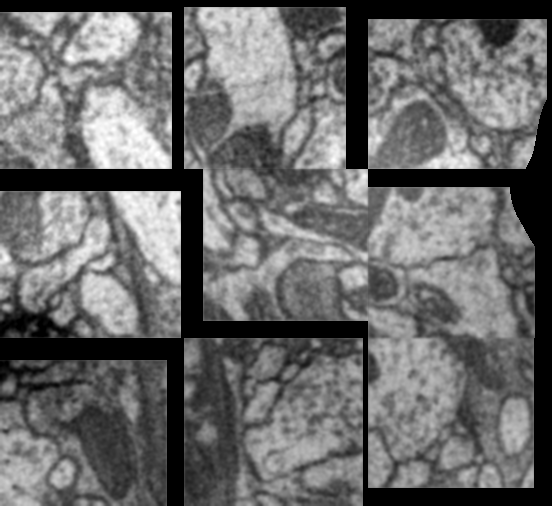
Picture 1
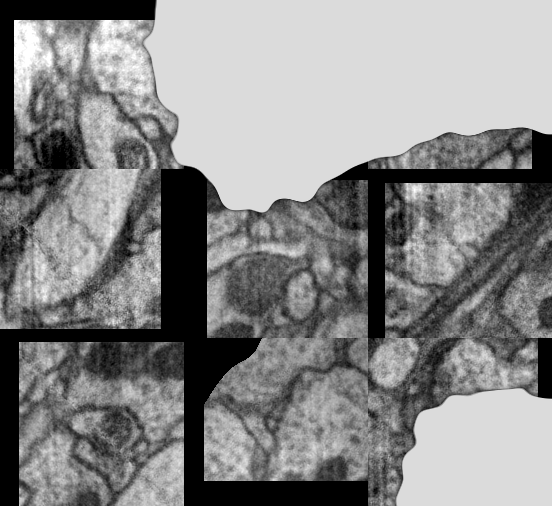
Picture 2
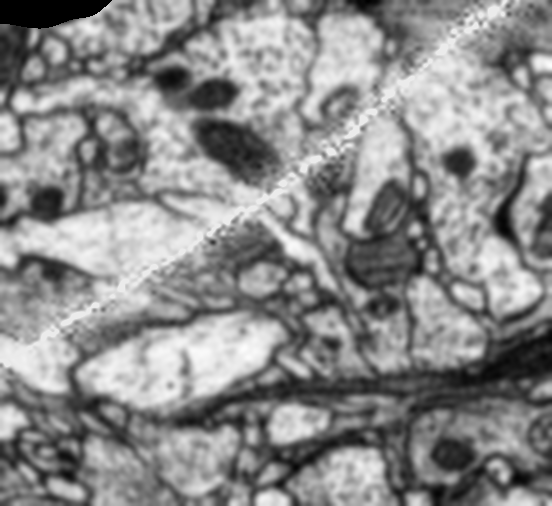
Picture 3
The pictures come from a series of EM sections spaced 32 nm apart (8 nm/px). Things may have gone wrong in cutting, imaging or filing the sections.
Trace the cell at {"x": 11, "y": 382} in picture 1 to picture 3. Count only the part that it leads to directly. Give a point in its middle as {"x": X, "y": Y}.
{"x": 423, "y": 501}

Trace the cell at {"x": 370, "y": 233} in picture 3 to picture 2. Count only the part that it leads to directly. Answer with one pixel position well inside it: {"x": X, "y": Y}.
{"x": 126, "y": 162}

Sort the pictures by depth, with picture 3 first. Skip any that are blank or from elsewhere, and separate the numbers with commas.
3, 2, 1

